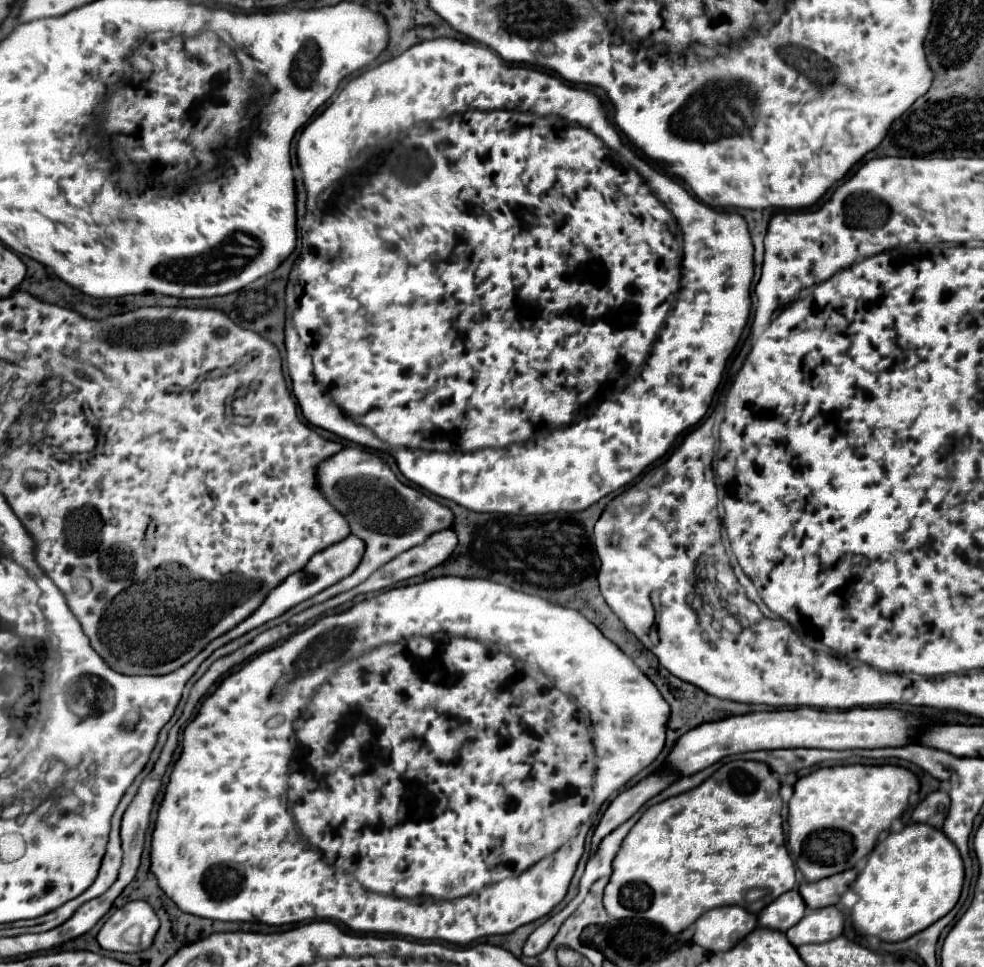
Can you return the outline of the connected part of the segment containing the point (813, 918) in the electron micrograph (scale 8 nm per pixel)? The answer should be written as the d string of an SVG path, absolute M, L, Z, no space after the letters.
M831 905L827 909L807 911L807 915L787 931L787 939L799 947L805 943L825 943L843 933L843 913Z

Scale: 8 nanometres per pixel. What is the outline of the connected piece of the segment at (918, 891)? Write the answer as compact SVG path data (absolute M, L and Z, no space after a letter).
M923 823L905 825L899 833L889 833L875 845L865 869L851 885L861 897L853 907L851 919L859 931L885 941L907 939L939 921L957 905L963 879L965 869L959 849L943 831Z

